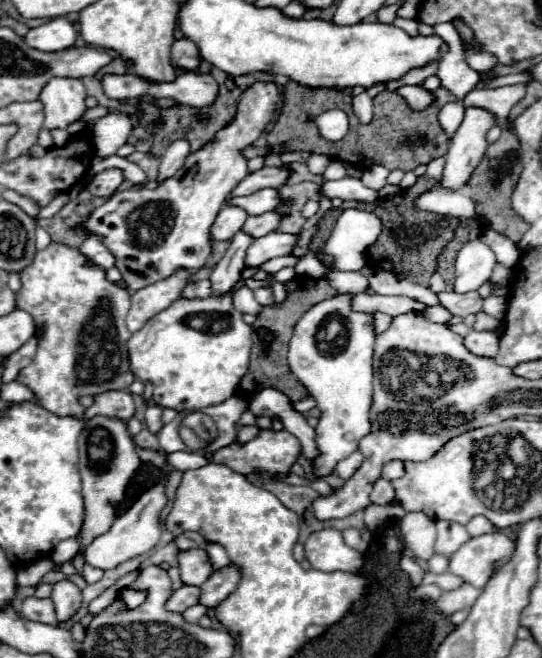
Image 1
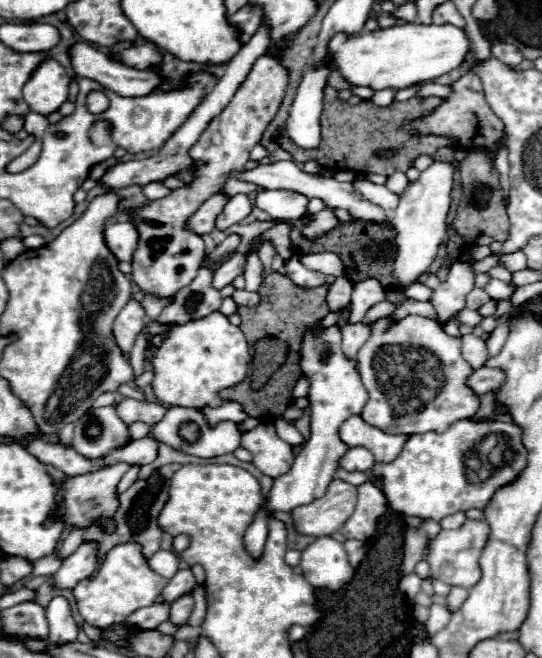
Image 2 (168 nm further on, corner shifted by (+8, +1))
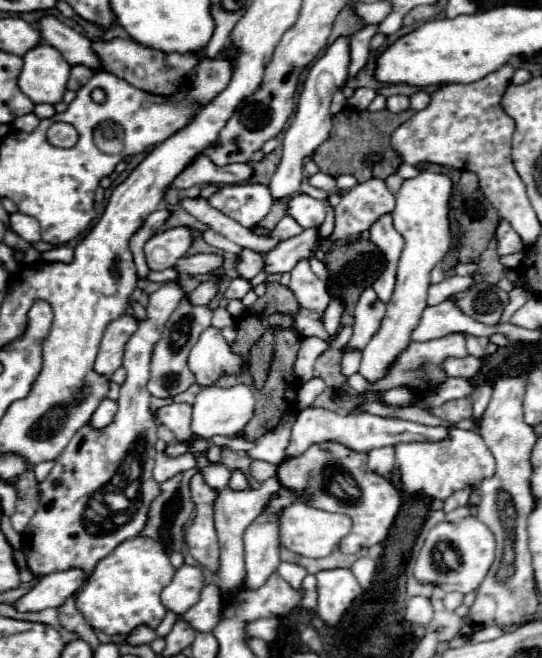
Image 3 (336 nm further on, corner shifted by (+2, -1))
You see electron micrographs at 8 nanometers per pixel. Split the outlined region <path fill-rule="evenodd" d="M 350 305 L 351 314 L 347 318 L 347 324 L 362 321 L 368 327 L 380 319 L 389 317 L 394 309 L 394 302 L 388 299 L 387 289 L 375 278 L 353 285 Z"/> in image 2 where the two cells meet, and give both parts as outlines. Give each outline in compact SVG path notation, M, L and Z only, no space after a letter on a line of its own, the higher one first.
M369 278L353 285L351 294L351 314L347 324L361 322L365 312L374 304L379 304L387 299L387 289L375 278Z
M389 299L383 300L379 304L372 305L369 310L365 312L364 318L362 318L362 323L367 324L368 327L373 326L376 321L389 317L394 309L394 302L389 301Z

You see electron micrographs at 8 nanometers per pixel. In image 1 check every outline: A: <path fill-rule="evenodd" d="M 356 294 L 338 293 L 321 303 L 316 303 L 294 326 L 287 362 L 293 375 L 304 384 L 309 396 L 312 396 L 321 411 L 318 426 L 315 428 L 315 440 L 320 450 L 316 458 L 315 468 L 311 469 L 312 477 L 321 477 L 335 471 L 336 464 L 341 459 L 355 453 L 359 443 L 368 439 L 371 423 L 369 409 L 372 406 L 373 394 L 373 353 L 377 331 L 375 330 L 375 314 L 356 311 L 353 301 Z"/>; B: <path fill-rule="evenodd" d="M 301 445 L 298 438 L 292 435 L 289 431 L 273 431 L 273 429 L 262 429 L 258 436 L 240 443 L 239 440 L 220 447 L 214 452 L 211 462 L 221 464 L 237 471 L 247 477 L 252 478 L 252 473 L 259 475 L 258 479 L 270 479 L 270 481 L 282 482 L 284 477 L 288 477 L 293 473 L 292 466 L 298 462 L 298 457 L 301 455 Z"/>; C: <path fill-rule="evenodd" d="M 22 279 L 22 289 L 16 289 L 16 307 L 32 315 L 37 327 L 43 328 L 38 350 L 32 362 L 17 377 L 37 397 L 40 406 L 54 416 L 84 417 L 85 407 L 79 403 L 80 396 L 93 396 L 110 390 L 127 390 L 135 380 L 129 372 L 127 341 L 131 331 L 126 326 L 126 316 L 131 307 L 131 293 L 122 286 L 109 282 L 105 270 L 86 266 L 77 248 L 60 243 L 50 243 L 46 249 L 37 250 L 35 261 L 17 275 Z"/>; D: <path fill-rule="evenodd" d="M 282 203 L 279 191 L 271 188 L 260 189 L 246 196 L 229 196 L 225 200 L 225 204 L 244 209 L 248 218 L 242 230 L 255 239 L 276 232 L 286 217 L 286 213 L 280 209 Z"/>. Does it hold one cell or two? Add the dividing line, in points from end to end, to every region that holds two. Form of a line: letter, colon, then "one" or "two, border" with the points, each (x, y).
A: one
B: one
C: one
D: two, border (279, 209), (266, 210), (259, 214), (248, 216)

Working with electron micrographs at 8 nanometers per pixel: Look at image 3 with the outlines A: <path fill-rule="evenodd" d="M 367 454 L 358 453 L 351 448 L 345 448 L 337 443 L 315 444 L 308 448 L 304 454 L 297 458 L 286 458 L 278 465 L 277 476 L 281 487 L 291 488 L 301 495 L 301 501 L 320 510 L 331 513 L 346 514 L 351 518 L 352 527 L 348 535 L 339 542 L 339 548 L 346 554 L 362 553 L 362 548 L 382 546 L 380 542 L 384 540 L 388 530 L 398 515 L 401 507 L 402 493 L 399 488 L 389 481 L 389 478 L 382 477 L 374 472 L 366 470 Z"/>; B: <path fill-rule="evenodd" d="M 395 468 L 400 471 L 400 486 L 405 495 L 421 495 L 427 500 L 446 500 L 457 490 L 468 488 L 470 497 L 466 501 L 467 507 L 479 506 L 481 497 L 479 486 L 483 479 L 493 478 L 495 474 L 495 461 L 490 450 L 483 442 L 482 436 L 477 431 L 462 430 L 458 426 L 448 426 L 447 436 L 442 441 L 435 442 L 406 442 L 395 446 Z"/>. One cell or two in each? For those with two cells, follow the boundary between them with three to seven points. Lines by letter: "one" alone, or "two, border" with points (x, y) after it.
A: one
B: one

